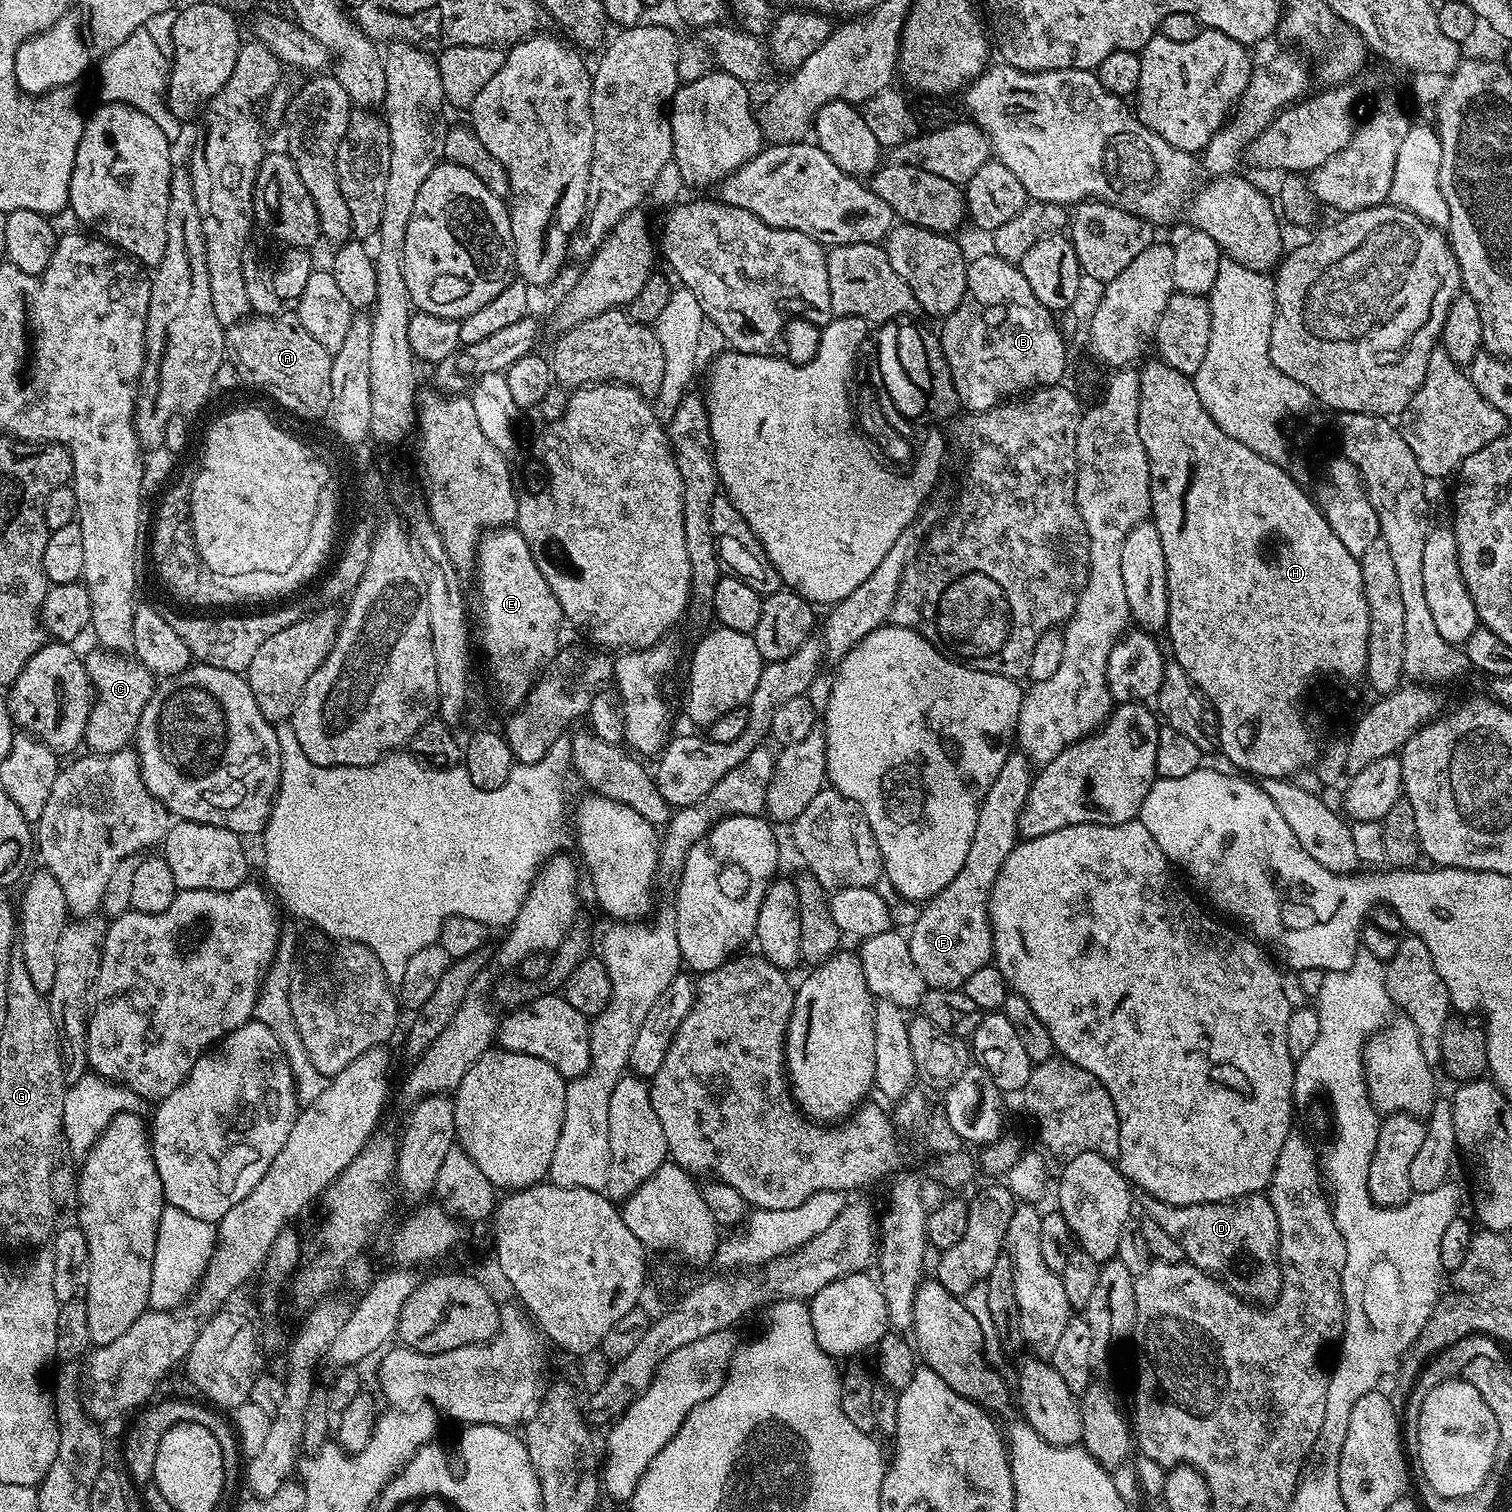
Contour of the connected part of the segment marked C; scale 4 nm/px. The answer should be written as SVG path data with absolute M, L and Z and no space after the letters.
M99 646L93 648L93 652L83 653L82 656L90 688L94 693L94 703L88 709L84 744L92 747L89 749L95 755L105 756L120 752L135 741L140 721L145 719L150 708L154 677L135 659L109 652Z

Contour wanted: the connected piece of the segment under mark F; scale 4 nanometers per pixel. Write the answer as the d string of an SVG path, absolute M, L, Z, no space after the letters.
M1016 750L1002 762L1002 770L998 770L998 778L994 778L994 786L984 795L978 810L978 822L974 826L974 838L970 842L970 850L966 853L966 862L962 862L962 870L954 874L954 882L933 896L923 905L920 917L912 924L912 932L907 933L910 946L910 958L914 958L914 966L918 966L918 974L922 974L928 988L963 989L966 978L974 974L974 970L982 970L992 959L992 926L988 923L988 899L992 893L994 882L1002 870L1002 862L1016 849L1018 843L1018 818L1022 806L1028 797L1028 785L1034 776L1030 771L1030 761L1023 752Z

